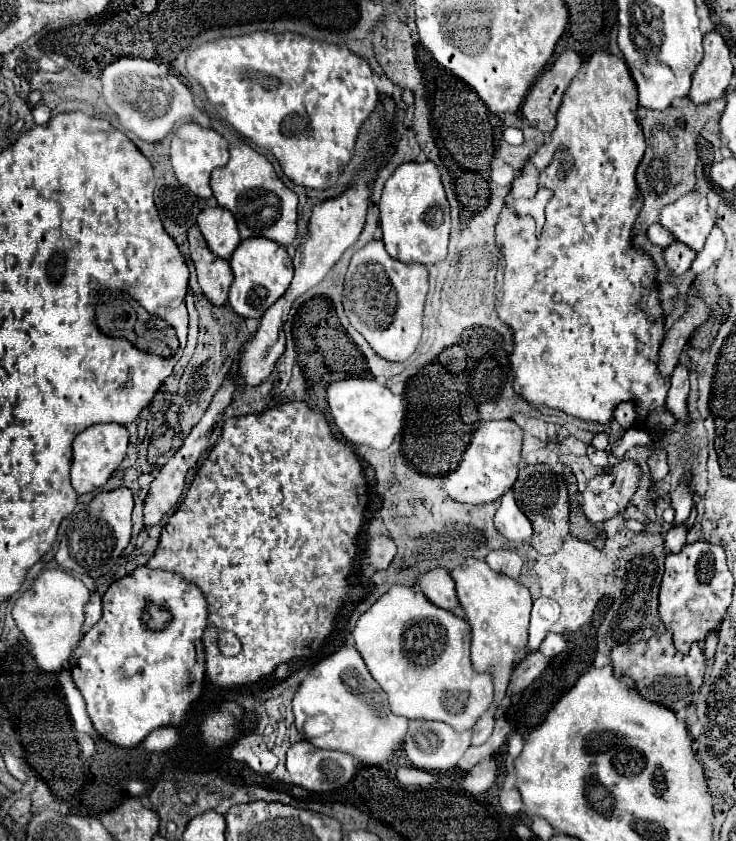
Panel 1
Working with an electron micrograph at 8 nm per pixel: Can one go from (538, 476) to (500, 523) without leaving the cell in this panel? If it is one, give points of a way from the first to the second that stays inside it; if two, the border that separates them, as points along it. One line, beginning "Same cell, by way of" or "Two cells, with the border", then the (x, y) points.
Two cells, with the border (512, 490), (514, 491), (517, 505), (531, 522), (533, 528), (531, 540)

